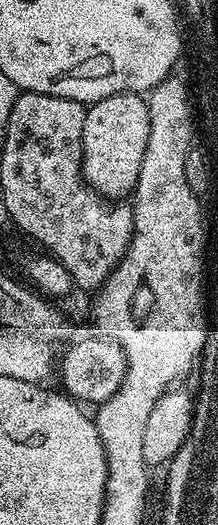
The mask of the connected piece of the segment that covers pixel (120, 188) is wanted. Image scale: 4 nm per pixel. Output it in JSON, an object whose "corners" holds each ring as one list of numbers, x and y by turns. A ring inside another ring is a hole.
{"corners":[[120,93,92,102,85,111,81,144,81,173,88,185,101,197,128,198,137,187,143,151,147,151,147,135,151,135,151,119,142,94]]}

